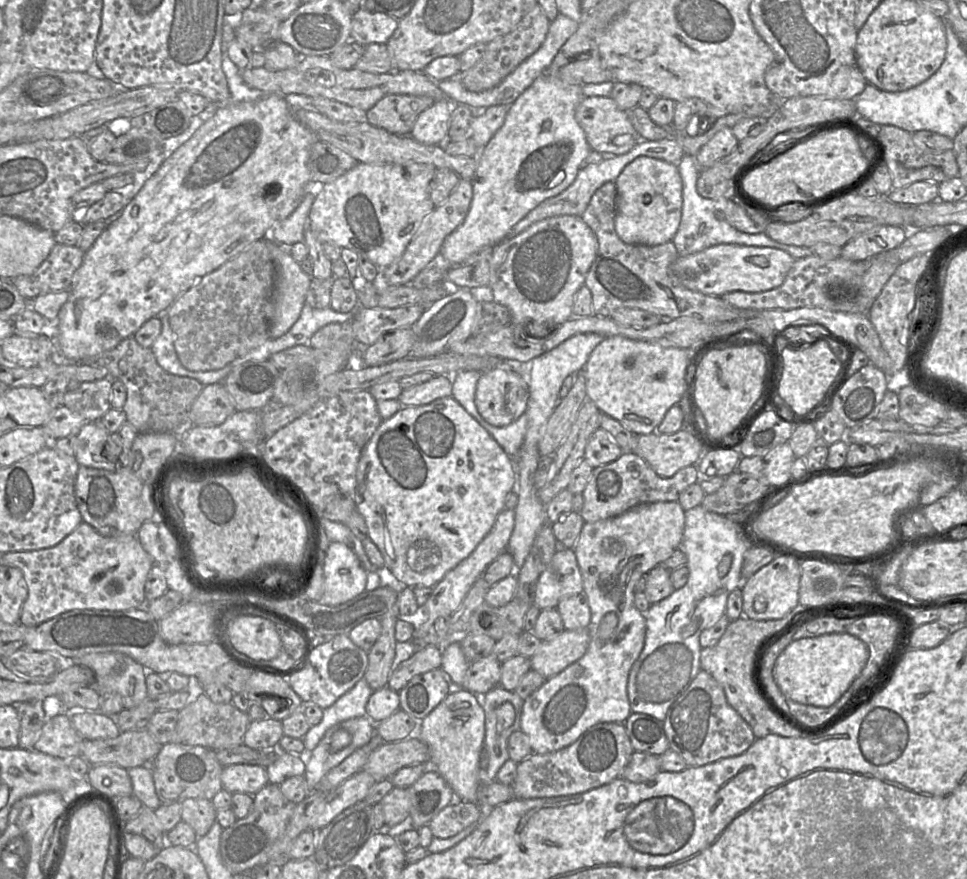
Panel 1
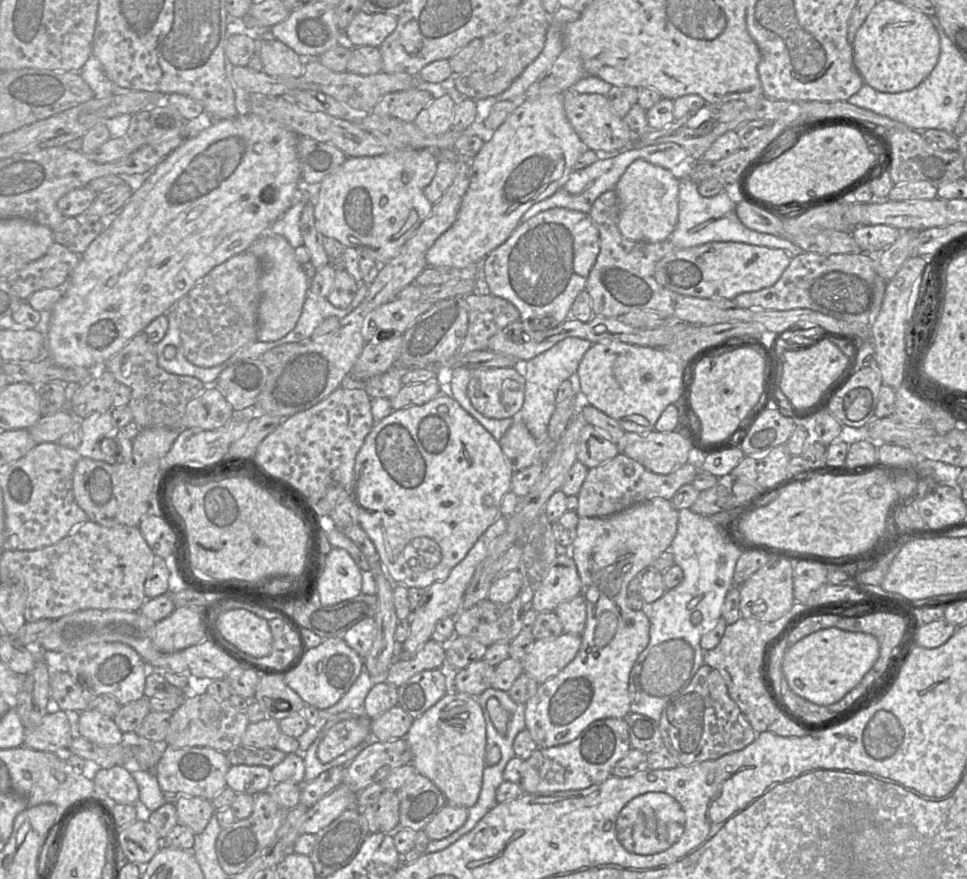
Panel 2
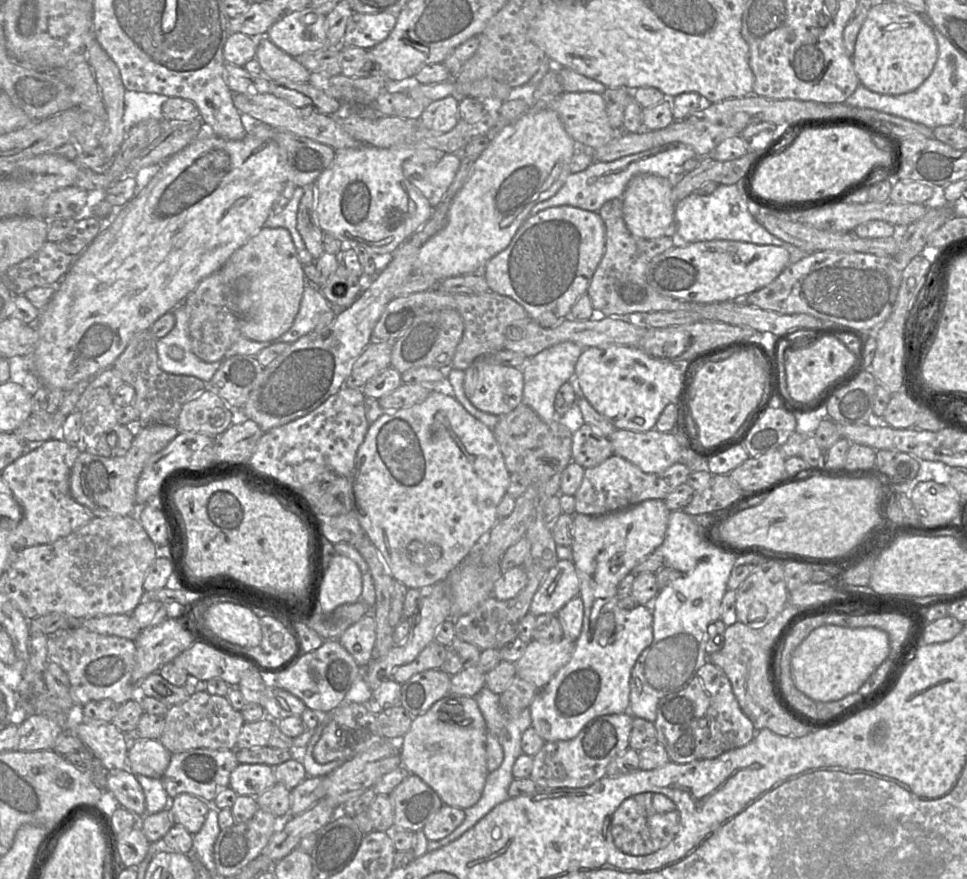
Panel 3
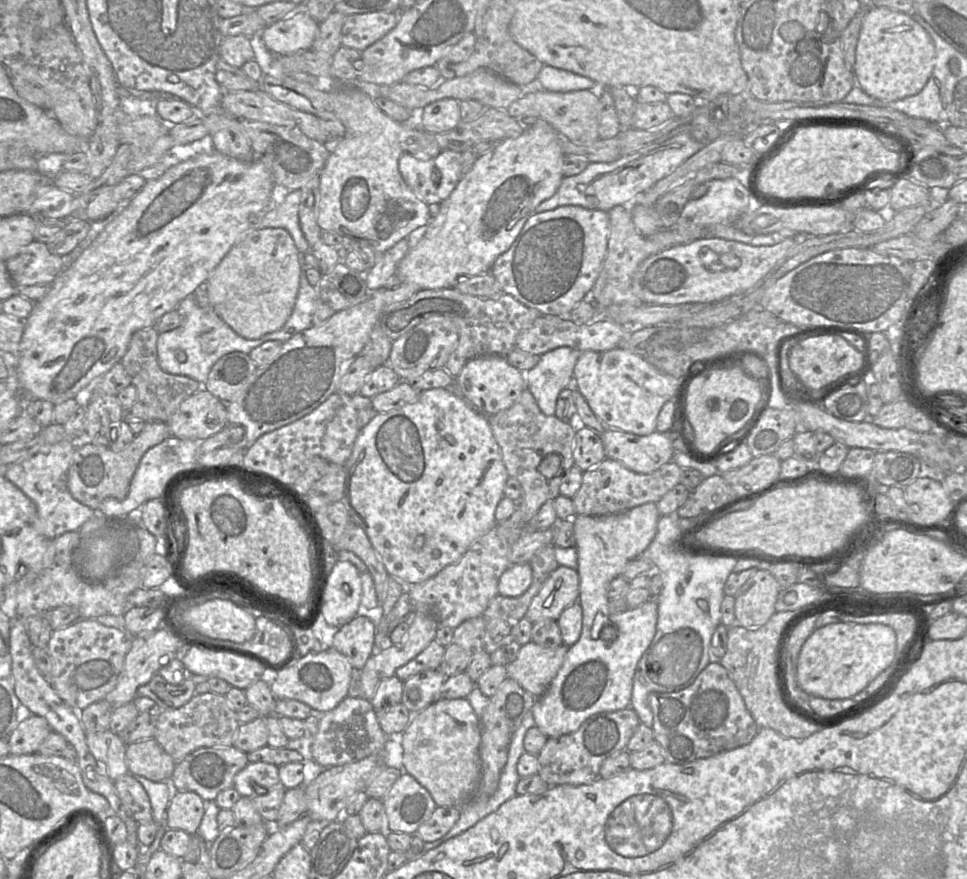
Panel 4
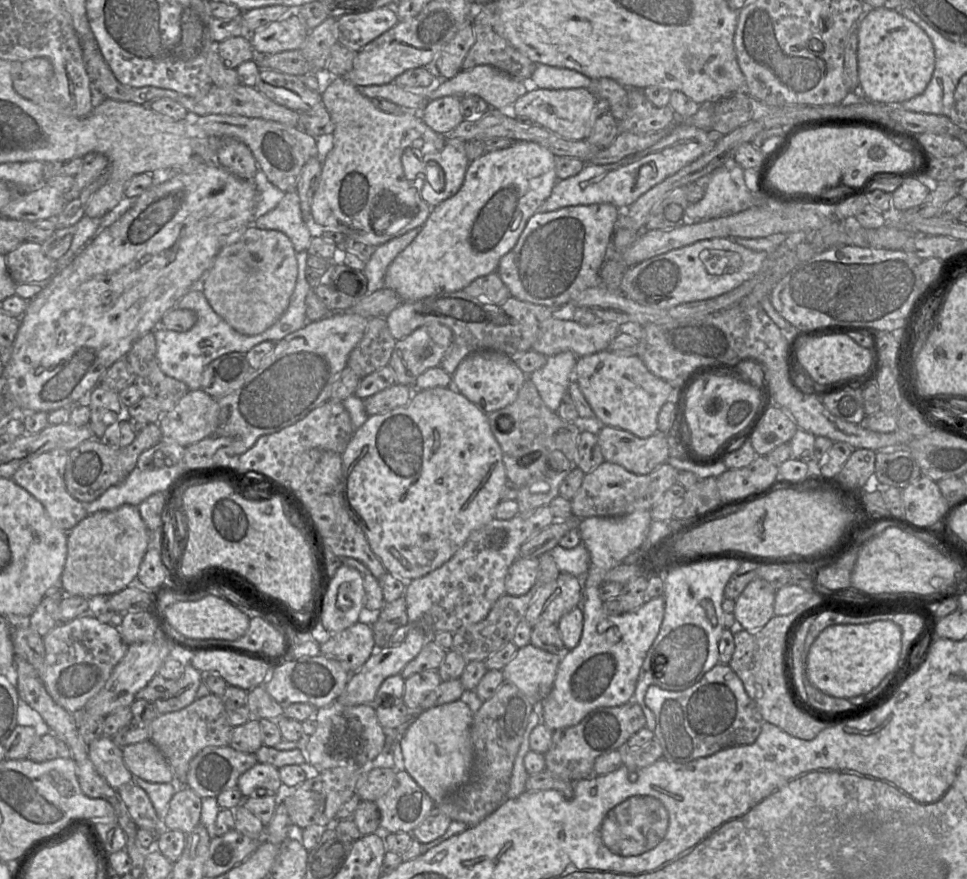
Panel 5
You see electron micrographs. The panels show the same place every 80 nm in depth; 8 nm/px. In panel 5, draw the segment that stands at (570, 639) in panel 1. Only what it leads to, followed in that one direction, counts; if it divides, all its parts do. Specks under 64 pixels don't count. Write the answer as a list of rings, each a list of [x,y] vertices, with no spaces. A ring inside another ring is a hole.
[[[529,643],[502,669],[504,680],[516,685],[533,704],[541,704],[552,689],[561,657]]]

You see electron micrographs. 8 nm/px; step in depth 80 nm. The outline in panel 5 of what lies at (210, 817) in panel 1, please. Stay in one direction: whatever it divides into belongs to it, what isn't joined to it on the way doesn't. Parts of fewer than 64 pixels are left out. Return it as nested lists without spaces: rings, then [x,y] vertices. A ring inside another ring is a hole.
[[[178,786],[172,796],[165,818],[163,829],[179,830],[190,833],[200,824],[202,798],[187,786]]]

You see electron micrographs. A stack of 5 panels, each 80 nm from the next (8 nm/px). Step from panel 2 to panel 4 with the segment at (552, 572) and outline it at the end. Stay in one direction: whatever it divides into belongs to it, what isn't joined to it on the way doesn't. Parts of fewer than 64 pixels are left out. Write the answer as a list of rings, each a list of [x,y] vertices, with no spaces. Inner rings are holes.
[[[559,565],[533,597],[526,612],[526,618],[533,624],[544,620],[558,620],[564,609],[577,602],[579,599],[580,578],[577,570]]]

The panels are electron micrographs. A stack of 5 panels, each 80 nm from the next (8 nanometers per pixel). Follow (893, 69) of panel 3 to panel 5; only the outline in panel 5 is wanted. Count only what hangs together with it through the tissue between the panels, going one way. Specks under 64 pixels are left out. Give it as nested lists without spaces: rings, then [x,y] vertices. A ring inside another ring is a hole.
[[[867,8],[857,24],[859,90],[869,101],[900,105],[924,92],[935,68],[935,49],[925,31],[895,9]]]

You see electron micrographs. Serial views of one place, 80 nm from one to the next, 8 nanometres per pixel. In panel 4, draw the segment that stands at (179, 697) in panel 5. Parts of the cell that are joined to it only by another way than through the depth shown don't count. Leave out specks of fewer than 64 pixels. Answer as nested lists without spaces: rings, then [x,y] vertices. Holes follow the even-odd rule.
[[[159,674],[137,689],[138,697],[148,697],[155,701],[162,710],[170,710],[183,706],[195,695],[195,682],[188,677],[179,685],[168,683]]]

